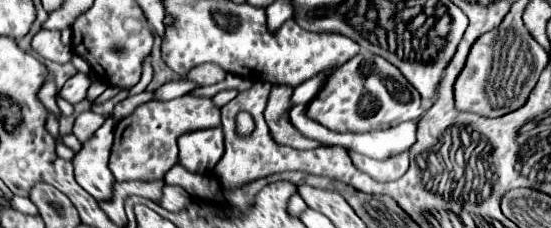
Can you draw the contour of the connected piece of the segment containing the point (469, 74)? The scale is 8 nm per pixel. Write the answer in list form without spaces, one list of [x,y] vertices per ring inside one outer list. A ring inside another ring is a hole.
[[[499,29],[481,35],[471,47],[467,63],[455,81],[455,105],[459,111],[469,111],[477,115],[489,115],[491,103],[485,93],[487,77],[493,65],[493,45],[499,37]]]

